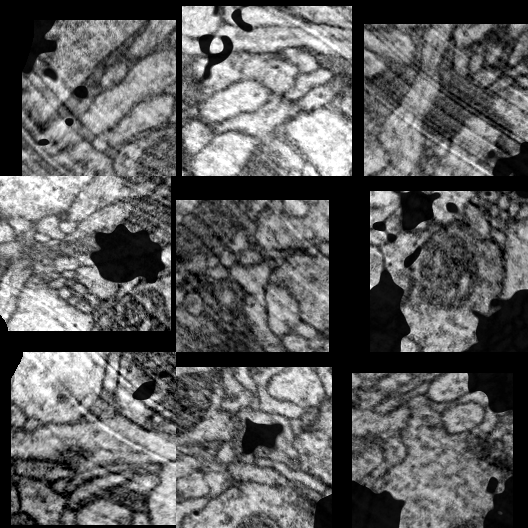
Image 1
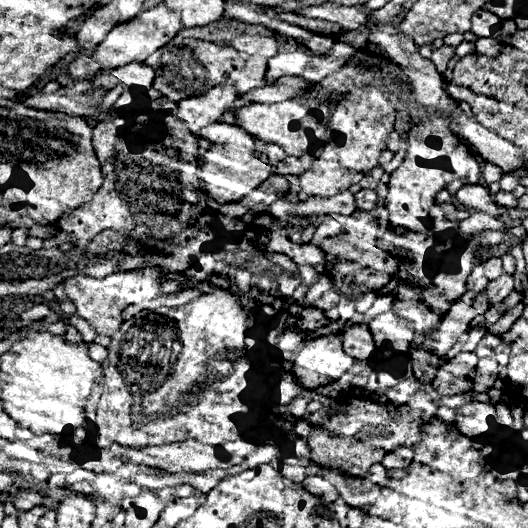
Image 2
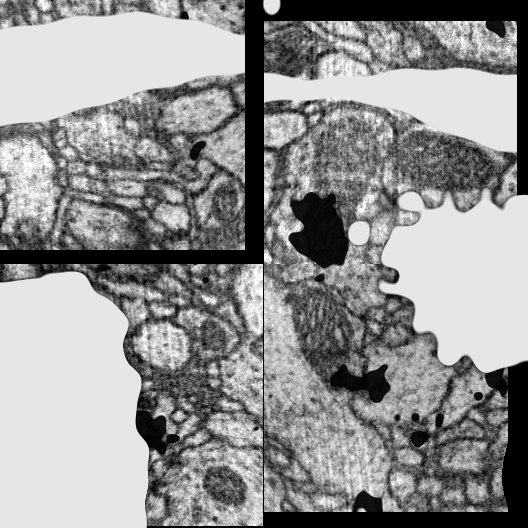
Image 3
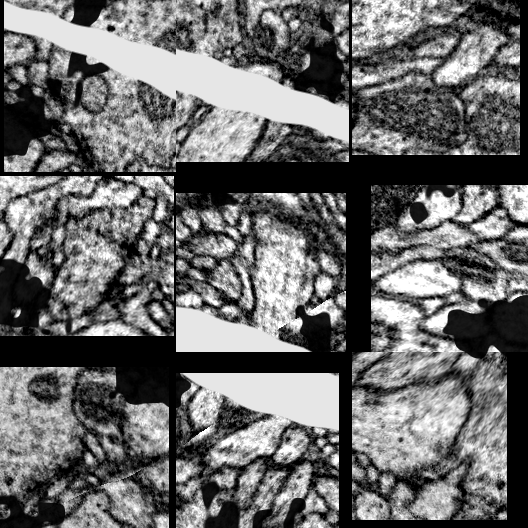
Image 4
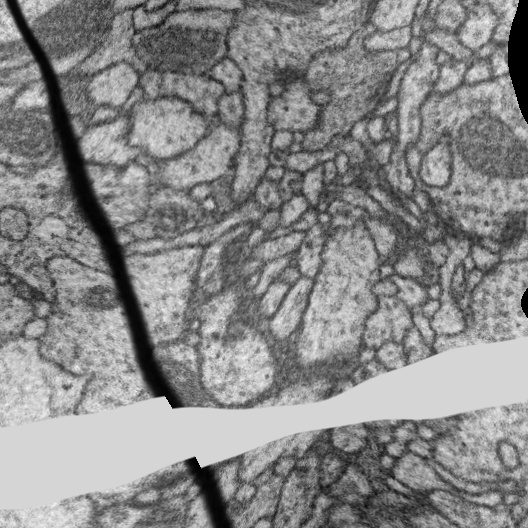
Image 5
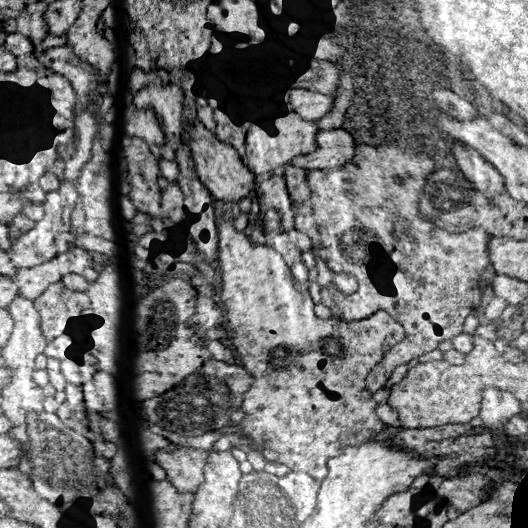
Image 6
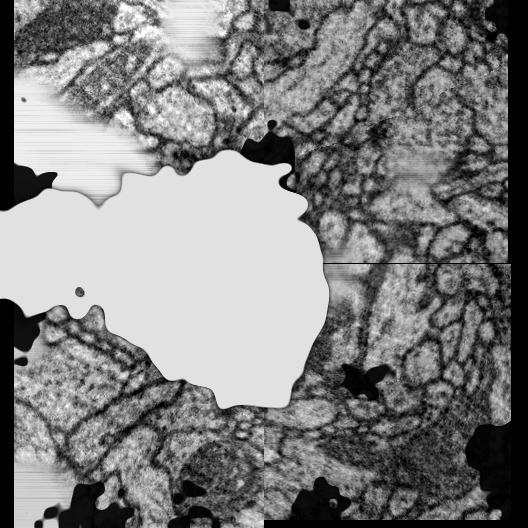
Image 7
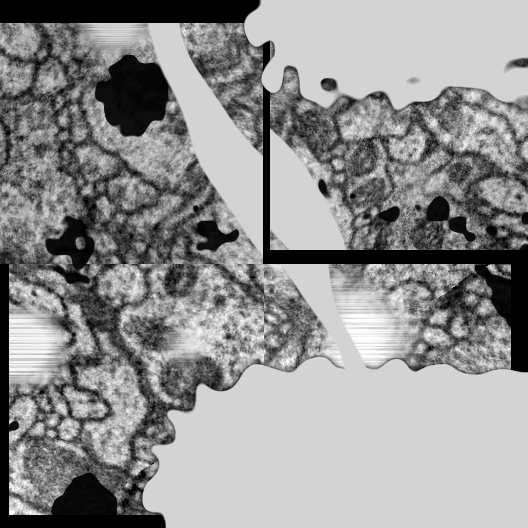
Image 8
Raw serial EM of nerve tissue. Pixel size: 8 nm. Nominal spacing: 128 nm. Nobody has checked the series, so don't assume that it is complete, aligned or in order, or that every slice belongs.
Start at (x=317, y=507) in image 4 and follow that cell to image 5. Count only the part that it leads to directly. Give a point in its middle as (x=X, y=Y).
(x=353, y=487)

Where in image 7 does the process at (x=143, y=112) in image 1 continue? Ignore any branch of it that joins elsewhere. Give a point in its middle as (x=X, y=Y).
(x=171, y=69)

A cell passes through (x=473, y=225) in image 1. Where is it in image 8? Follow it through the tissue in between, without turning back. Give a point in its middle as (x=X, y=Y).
(x=41, y=303)

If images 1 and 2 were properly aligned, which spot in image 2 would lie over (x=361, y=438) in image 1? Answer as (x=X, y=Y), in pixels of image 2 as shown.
(x=367, y=426)

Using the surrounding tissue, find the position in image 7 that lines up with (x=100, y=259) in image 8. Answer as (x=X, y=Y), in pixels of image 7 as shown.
(x=371, y=174)

